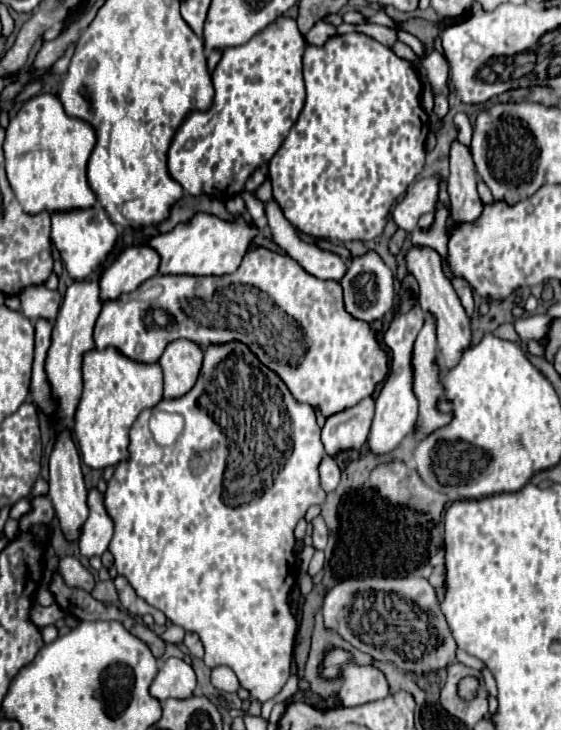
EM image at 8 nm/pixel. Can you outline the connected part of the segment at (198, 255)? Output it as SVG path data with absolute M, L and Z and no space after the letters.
M197 213L191 221L179 223L173 231L153 237L149 241L149 247L155 249L161 257L161 275L227 275L239 267L255 235L257 227L253 223L247 223L243 217L239 217L237 221L223 221L209 213Z

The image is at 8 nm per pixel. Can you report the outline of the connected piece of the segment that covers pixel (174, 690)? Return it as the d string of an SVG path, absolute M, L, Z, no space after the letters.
M169 657L159 667L159 673L151 685L151 695L157 697L159 701L169 697L185 699L191 697L193 689L195 689L195 671L191 669L191 665L183 659Z

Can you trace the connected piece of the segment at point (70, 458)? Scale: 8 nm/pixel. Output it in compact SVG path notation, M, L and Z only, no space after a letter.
M63 433L51 453L49 459L49 499L55 509L55 517L61 525L61 531L67 541L79 541L83 523L87 521L89 507L87 507L87 487L83 483L83 473L81 473L81 461L79 453L69 437L69 433Z

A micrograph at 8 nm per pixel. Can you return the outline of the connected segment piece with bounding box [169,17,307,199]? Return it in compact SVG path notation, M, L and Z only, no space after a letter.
M279 17L279 21L269 25L263 33L259 33L259 37L247 41L247 45L223 51L221 61L213 71L215 99L211 109L189 113L183 125L177 129L169 149L169 173L189 195L221 195L221 199L231 199L243 191L247 177L255 169L267 165L277 153L305 103L305 85L301 73L305 45L307 43L299 33L297 23L291 17Z

